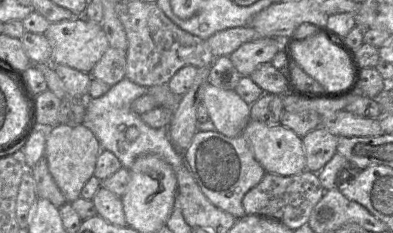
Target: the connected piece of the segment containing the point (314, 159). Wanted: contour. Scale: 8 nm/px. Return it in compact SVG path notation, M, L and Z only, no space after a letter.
M319 126L308 132L302 143L305 151L306 170L318 173L337 153L338 137Z

